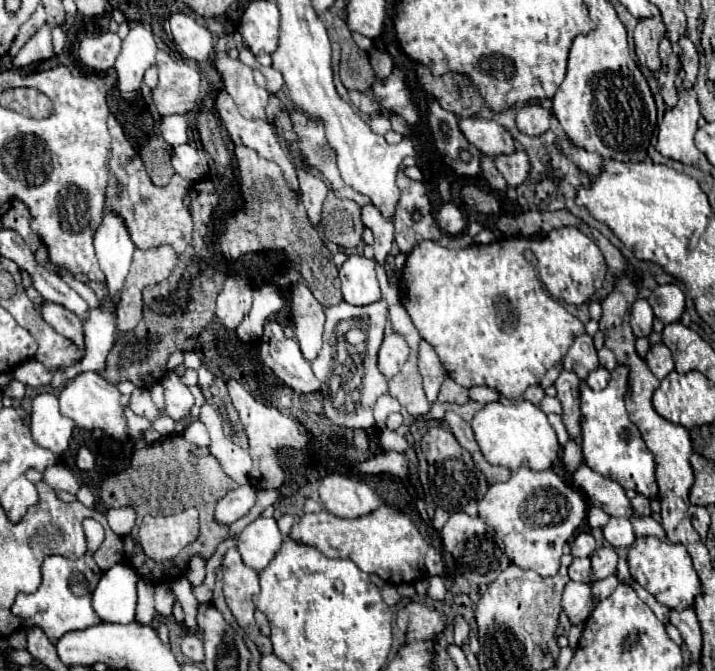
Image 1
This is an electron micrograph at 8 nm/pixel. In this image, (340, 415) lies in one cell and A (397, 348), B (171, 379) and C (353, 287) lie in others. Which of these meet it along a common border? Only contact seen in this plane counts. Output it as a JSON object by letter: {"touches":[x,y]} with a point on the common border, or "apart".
{"A":{"touches":[377,356]},"B":"apart","C":{"touches":[362,305]}}

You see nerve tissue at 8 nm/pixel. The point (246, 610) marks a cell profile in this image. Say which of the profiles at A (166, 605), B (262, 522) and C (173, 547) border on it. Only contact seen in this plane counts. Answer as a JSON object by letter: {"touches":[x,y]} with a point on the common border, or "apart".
{"A":"apart","B":{"touches":[244,562]},"C":"apart"}

